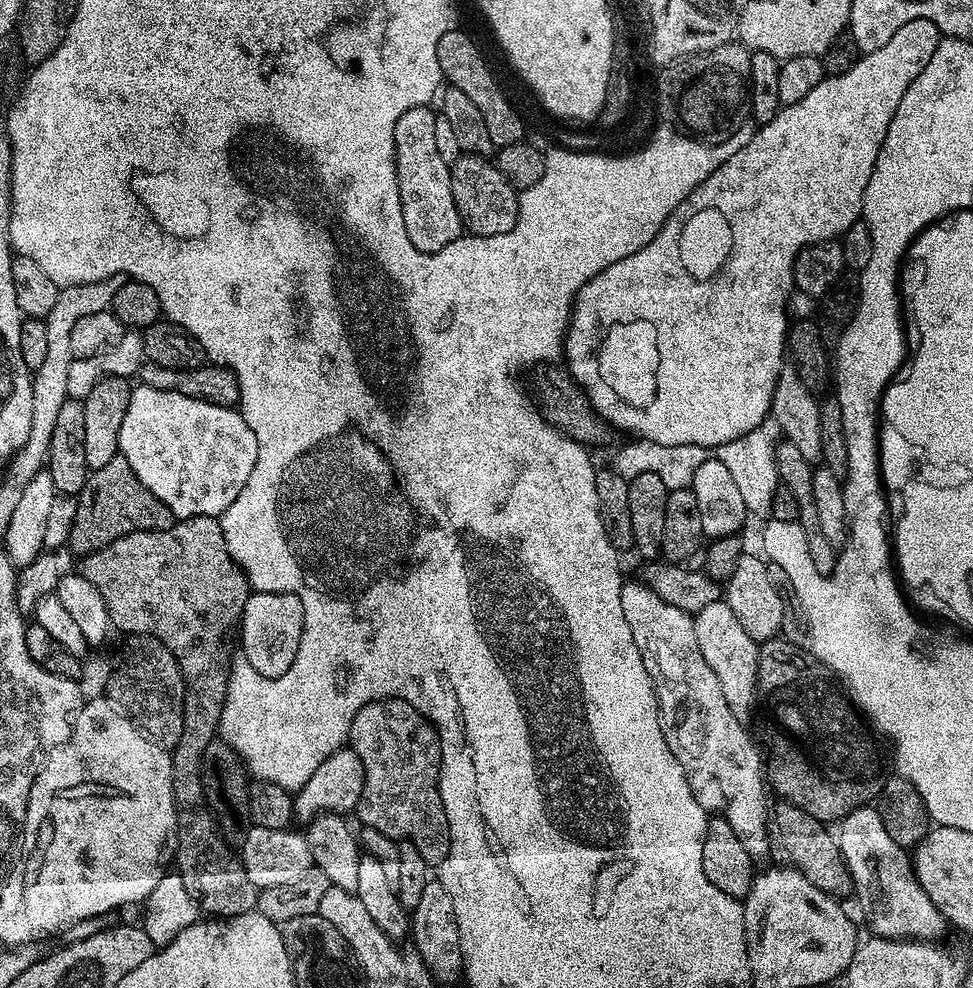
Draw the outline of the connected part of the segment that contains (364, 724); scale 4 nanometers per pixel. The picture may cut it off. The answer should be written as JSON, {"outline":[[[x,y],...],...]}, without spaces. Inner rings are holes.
{"outline":[[[399,698],[375,700],[362,706],[350,726],[348,744],[362,762],[364,785],[354,809],[365,828],[382,830],[391,840],[413,844],[429,866],[438,866],[448,853],[448,823],[440,797],[440,738],[430,721],[412,704]]]}

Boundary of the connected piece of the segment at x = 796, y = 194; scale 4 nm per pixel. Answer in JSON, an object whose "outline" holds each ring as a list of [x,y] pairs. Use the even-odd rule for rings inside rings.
{"outline":[[[918,18],[914,22],[906,22],[901,28],[896,28],[890,38],[890,42],[886,42],[886,46],[882,46],[882,50],[878,50],[877,52],[865,52],[857,59],[856,63],[850,65],[844,72],[825,75],[824,80],[818,82],[818,86],[814,86],[814,90],[810,90],[810,94],[806,94],[806,98],[802,98],[802,102],[783,105],[772,121],[759,125],[759,127],[753,131],[750,142],[746,142],[746,146],[742,146],[742,150],[738,150],[732,154],[730,158],[726,158],[726,162],[722,162],[722,166],[718,166],[718,170],[714,170],[714,174],[710,174],[710,178],[703,180],[703,182],[669,214],[667,222],[660,227],[658,234],[652,239],[651,244],[642,246],[634,254],[630,254],[626,258],[622,258],[618,262],[606,266],[606,270],[602,270],[594,278],[590,278],[588,283],[581,286],[580,292],[576,295],[576,299],[573,300],[570,309],[568,330],[564,333],[562,356],[565,361],[568,359],[568,365],[566,365],[567,371],[570,373],[572,379],[579,384],[584,395],[587,396],[588,400],[592,403],[592,409],[615,429],[615,431],[617,428],[620,432],[629,432],[629,434],[632,435],[629,437],[635,438],[637,441],[648,440],[650,443],[660,443],[664,446],[693,444],[694,446],[704,447],[709,450],[717,450],[723,446],[724,443],[730,443],[742,435],[750,434],[752,430],[762,424],[763,420],[770,415],[774,386],[776,385],[777,378],[780,377],[781,368],[785,367],[786,364],[786,337],[790,327],[790,319],[788,320],[788,295],[794,292],[793,272],[795,270],[796,258],[799,253],[809,245],[822,244],[824,241],[835,241],[837,238],[843,236],[844,231],[849,228],[853,220],[861,219],[864,210],[866,182],[870,182],[870,174],[876,165],[878,150],[886,138],[886,130],[898,110],[898,102],[902,98],[902,94],[906,94],[910,82],[914,82],[914,78],[918,78],[918,74],[924,69],[926,62],[930,62],[930,58],[934,54],[934,50],[939,46],[941,39],[942,34],[934,22],[930,22],[926,18]]]}

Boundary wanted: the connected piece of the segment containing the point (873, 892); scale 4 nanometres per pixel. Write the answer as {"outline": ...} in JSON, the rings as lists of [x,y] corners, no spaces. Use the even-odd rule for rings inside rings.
{"outline":[[[872,806],[854,810],[839,821],[838,828],[840,852],[852,876],[854,896],[860,899],[860,908],[873,928],[871,931],[877,936],[915,938],[925,942],[940,938],[936,936],[944,932],[944,916],[920,885],[909,853],[886,834],[879,811]]]}

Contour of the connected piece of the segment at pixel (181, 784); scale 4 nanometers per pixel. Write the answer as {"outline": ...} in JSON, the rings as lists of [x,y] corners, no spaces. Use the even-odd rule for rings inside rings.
{"outline":[[[195,516],[189,520],[176,520],[166,530],[158,530],[157,532],[135,532],[134,534],[126,534],[122,538],[110,542],[104,548],[99,548],[98,551],[91,552],[90,555],[83,557],[82,564],[84,564],[82,574],[96,587],[98,594],[102,594],[102,602],[106,602],[106,610],[108,611],[111,627],[113,629],[121,628],[124,634],[152,636],[158,642],[162,642],[162,646],[166,646],[166,650],[170,650],[170,654],[178,662],[180,673],[184,679],[184,721],[182,722],[182,735],[178,738],[175,748],[171,749],[170,752],[172,757],[172,789],[174,790],[174,806],[176,807],[175,871],[179,873],[183,885],[186,886],[186,890],[189,891],[190,897],[197,903],[201,913],[207,914],[212,918],[227,918],[237,916],[238,914],[254,912],[256,911],[258,890],[254,886],[254,882],[250,882],[250,878],[246,878],[244,864],[240,860],[239,855],[234,851],[233,845],[225,841],[224,837],[220,834],[219,828],[216,827],[216,820],[208,810],[208,803],[204,797],[204,787],[202,786],[202,758],[213,747],[212,739],[217,739],[220,731],[222,706],[224,705],[226,686],[228,685],[230,659],[228,660],[228,648],[224,645],[224,639],[227,638],[228,631],[230,631],[231,628],[233,631],[240,623],[240,615],[243,614],[244,607],[250,595],[248,577],[245,576],[244,571],[234,562],[234,558],[226,546],[222,526],[220,525],[219,519],[215,516]]]}

